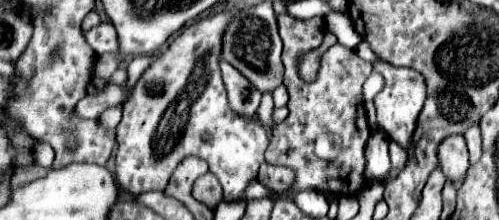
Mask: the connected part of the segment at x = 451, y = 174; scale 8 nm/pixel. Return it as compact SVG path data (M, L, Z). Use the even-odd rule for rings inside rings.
M452 135L442 141L438 147L438 161L446 179L454 185L460 185L466 179L466 171L470 167L464 135Z

